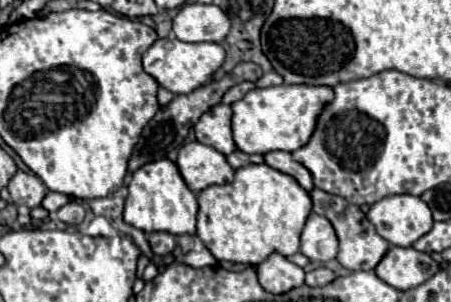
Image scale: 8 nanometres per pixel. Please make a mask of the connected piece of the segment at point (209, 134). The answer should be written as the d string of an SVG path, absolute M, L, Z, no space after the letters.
M217 104L209 112L205 112L199 122L195 124L195 136L201 144L207 144L215 148L221 154L231 154L237 150L233 142L233 130L231 130L231 118L233 110L231 106Z

